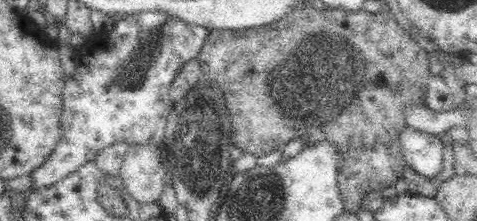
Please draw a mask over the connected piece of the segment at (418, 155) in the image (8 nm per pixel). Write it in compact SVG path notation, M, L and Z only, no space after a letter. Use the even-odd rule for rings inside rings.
M406 126L399 137L401 152L406 164L418 174L435 181L442 171L444 144L436 135L417 131Z

